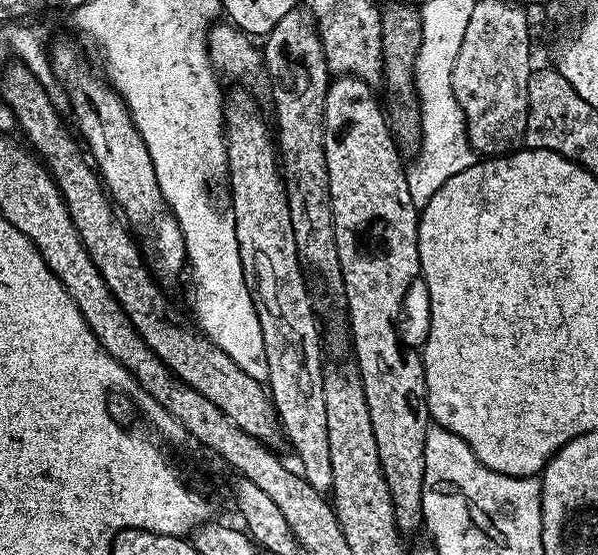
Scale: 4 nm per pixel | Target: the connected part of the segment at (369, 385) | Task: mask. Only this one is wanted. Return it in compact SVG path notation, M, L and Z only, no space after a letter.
M341 75L333 78L328 84L328 92L324 97L324 152L326 153L326 169L328 170L328 184L330 185L330 205L332 206L332 224L334 225L334 245L338 245L338 265L342 269L344 278L344 305L346 308L346 327L350 332L350 347L356 350L354 366L360 372L362 389L366 397L366 405L370 409L370 425L374 425L374 441L378 441L378 461L382 461L382 473L386 477L386 485L390 489L390 497L394 505L394 521L401 536L412 535L420 526L426 523L422 513L422 493L424 492L424 474L426 473L426 433L430 426L428 413L428 390L426 389L426 373L424 361L419 350L411 351L400 340L400 331L396 328L396 322L404 311L404 298L412 287L412 278L421 274L420 270L420 246L418 246L418 225L420 217L414 201L410 201L410 185L406 163L400 160L396 152L397 140L388 130L388 121L385 108L376 100L376 95L371 91L369 84L354 75Z

